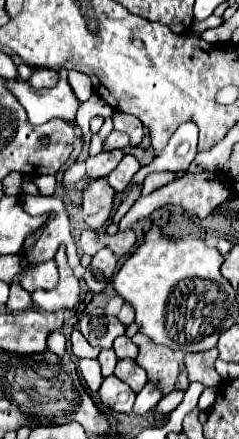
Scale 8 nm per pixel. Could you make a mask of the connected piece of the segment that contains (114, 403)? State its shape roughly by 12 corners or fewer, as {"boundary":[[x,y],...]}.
{"boundary":[[115,376],[103,380],[99,398],[105,408],[129,414],[133,390]]}

